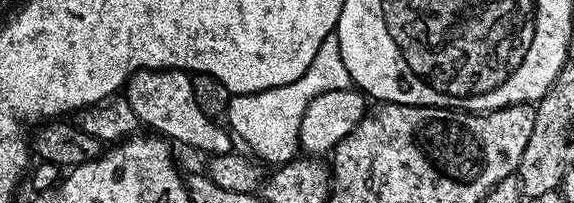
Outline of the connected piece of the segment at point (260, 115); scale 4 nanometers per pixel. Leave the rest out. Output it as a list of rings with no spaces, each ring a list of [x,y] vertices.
[[[301,76],[291,84],[267,89],[263,93],[232,95],[224,117],[229,118],[228,129],[247,142],[248,151],[256,159],[274,158],[274,163],[284,164],[298,155],[303,114],[314,99],[315,96],[309,94],[309,78]]]

